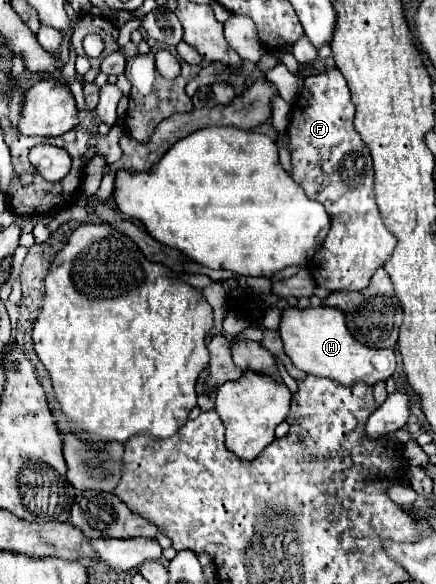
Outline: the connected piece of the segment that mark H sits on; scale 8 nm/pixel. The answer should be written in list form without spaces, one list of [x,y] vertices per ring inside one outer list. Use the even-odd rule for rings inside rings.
[[[288,306],[282,310],[282,320],[280,320],[278,332],[284,342],[284,352],[306,374],[330,378],[344,386],[352,386],[356,380],[362,380],[366,384],[376,384],[380,380],[388,380],[396,370],[394,350],[388,350],[388,348],[378,350],[378,348],[362,346],[348,332],[344,314],[340,308],[328,308],[328,306],[294,308],[294,306]]]

